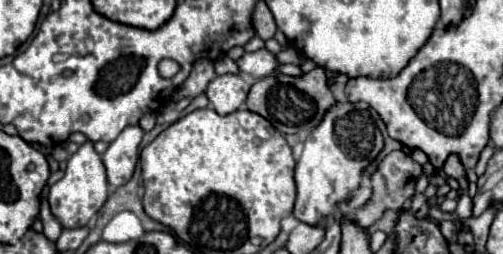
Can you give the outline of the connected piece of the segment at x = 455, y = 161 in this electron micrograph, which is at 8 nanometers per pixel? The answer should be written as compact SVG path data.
M456 154L448 156L448 160L444 162L442 170L444 170L444 174L446 174L446 176L452 176L452 178L456 178L464 190L468 188L466 170L464 170L464 166L462 166L462 162L460 162L460 156L456 156Z

